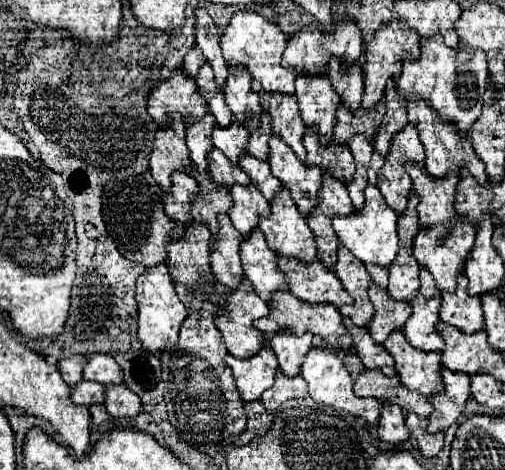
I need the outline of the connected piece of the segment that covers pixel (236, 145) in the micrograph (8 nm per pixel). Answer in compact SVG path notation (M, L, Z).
M232 121L230 127L218 127L216 125L212 141L214 141L214 147L218 147L232 163L236 163L240 153L246 151L248 137L250 137L250 133L240 123Z

